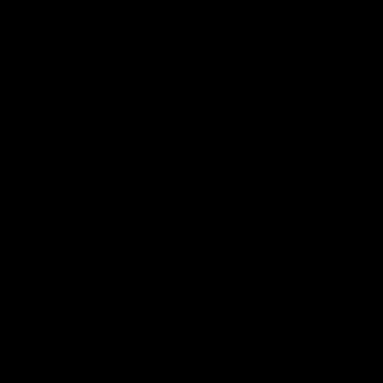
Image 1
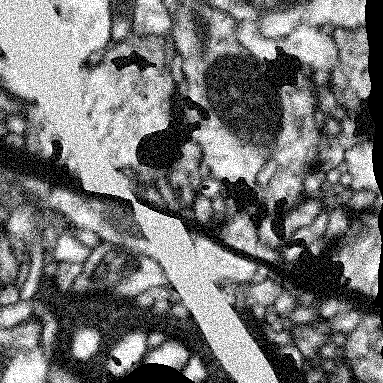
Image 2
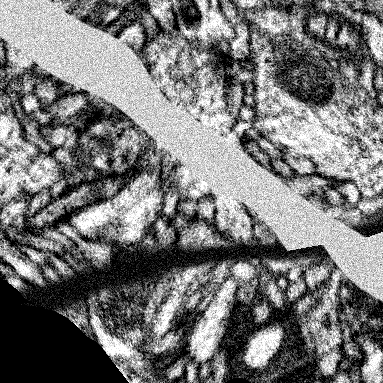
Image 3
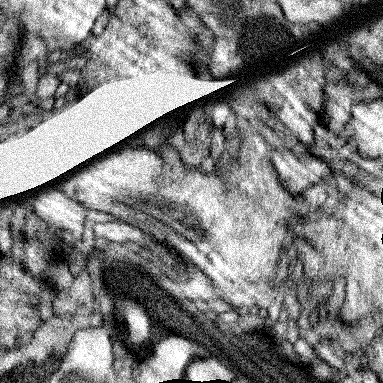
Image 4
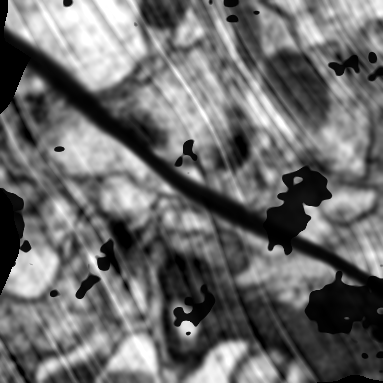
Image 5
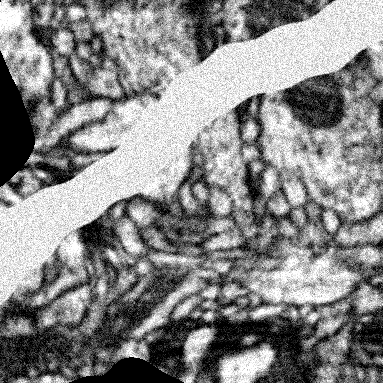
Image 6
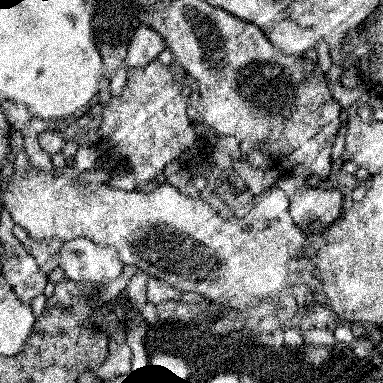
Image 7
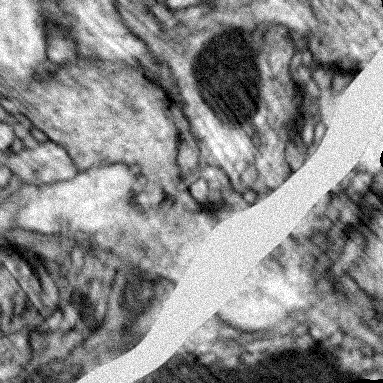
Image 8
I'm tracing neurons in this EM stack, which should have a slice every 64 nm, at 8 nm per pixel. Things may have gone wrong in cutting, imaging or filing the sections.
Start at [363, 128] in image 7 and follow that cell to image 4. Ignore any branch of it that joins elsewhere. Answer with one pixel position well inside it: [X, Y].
[381, 129]

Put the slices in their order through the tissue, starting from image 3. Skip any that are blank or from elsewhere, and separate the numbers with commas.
3, 6, 8, 2, 4, 5, 7

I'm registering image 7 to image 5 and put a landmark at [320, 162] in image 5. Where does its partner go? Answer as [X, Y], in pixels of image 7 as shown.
[284, 165]

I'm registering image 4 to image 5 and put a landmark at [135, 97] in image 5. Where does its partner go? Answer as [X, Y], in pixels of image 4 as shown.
[91, 55]

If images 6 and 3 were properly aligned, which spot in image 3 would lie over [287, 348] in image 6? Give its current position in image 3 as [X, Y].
[293, 327]

